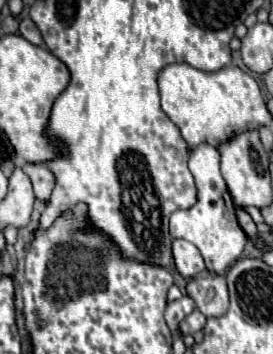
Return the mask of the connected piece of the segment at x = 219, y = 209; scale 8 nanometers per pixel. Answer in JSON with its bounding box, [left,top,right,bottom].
[170,145,248,275]

